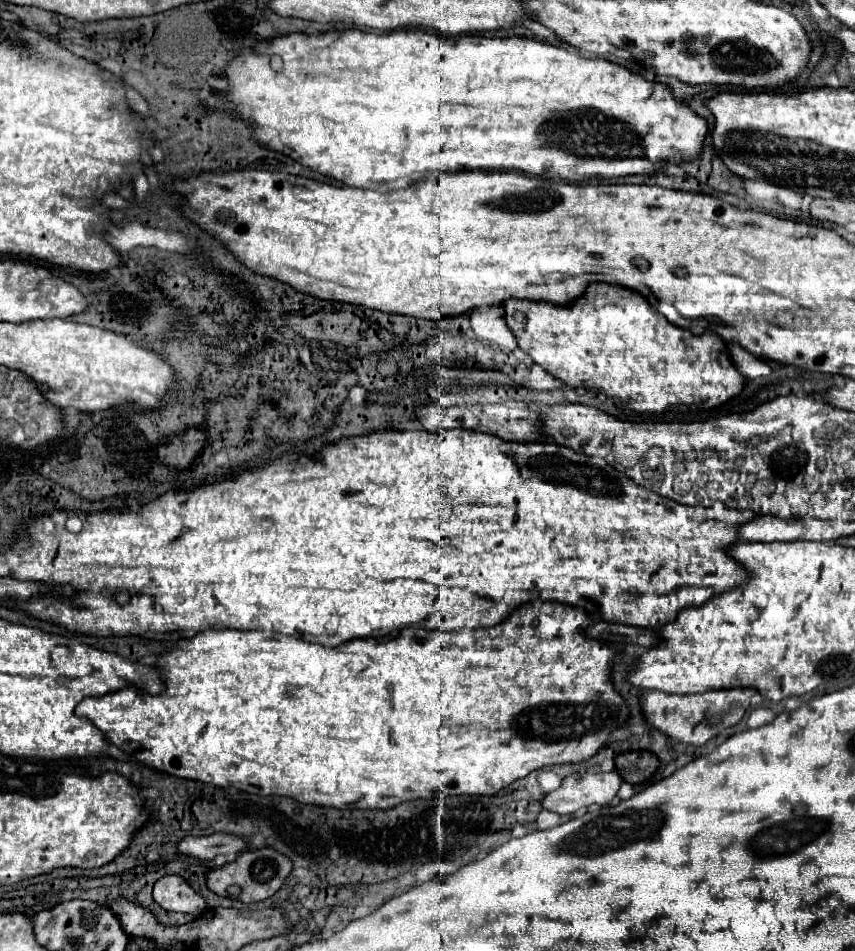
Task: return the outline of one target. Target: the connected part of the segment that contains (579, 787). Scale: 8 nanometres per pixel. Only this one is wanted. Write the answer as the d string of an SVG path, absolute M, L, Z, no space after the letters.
M617 771L609 773L577 773L563 779L557 791L551 791L543 797L541 805L547 811L559 815L571 815L589 805L609 805L617 795L621 785L621 775Z

